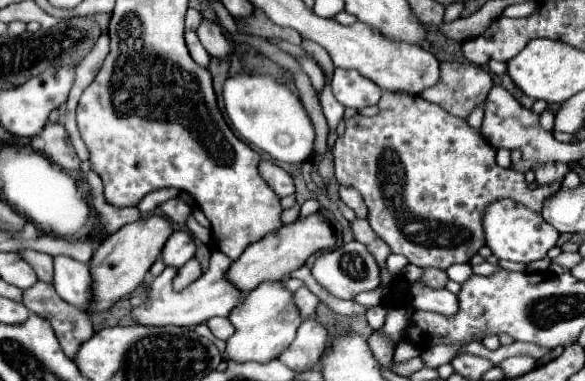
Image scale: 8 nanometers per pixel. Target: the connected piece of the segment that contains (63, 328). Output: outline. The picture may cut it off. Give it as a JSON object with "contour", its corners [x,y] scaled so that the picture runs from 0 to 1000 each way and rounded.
{"contour":[[[67,735],[60,751],[46,756],[39,766],[39,798],[91,856],[108,924],[121,945],[128,940],[128,924],[138,913],[138,903],[156,892],[162,877],[152,829],[104,787],[87,740]]]}

